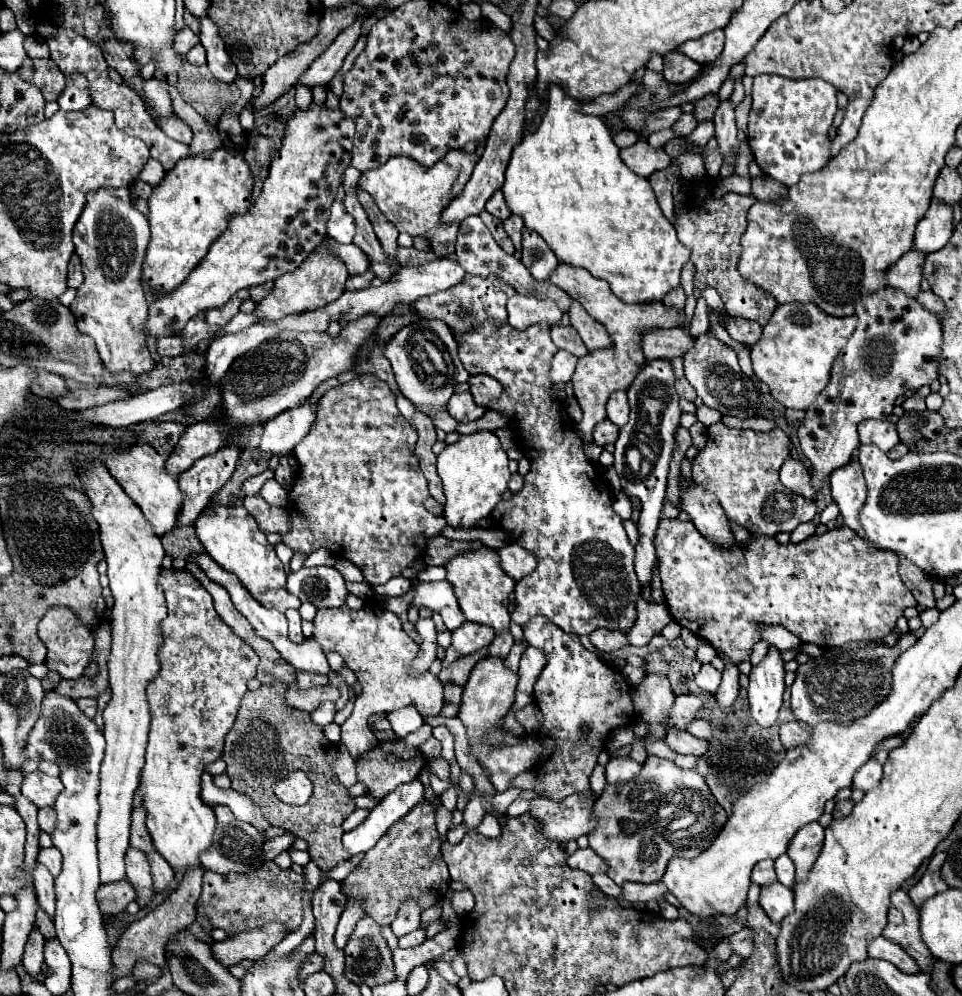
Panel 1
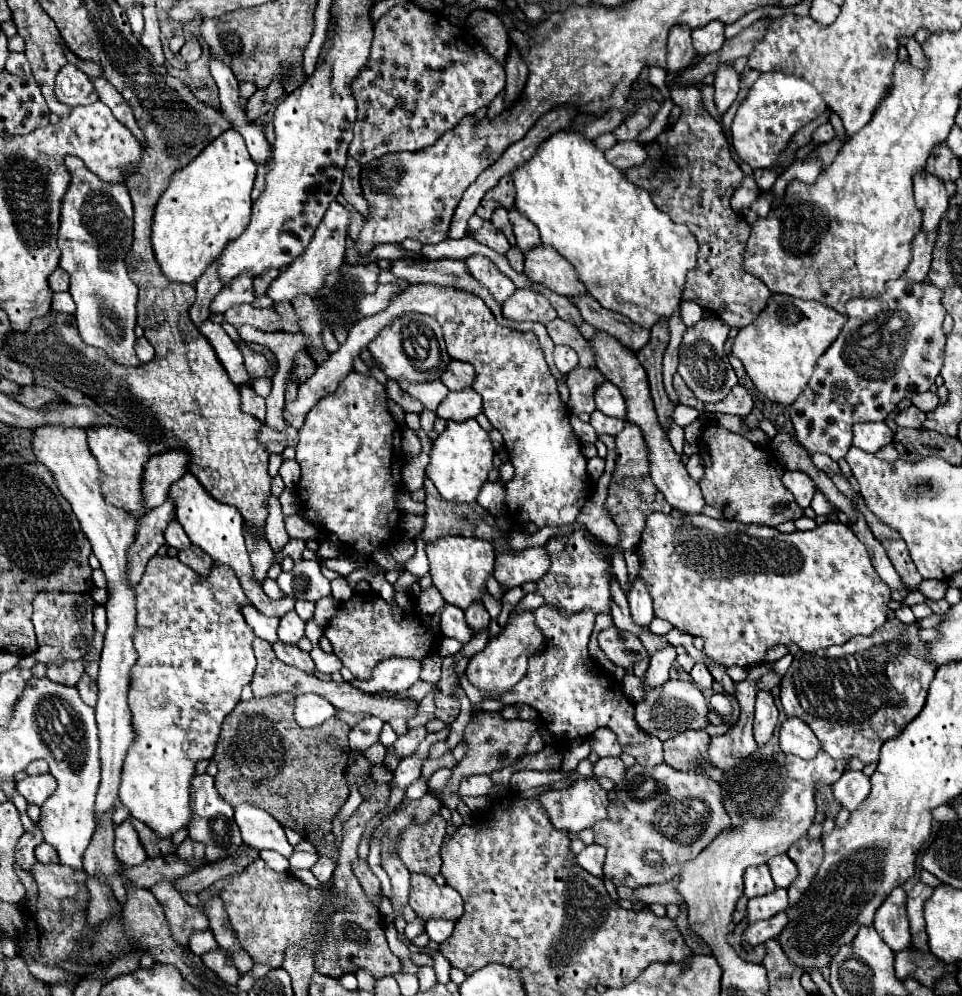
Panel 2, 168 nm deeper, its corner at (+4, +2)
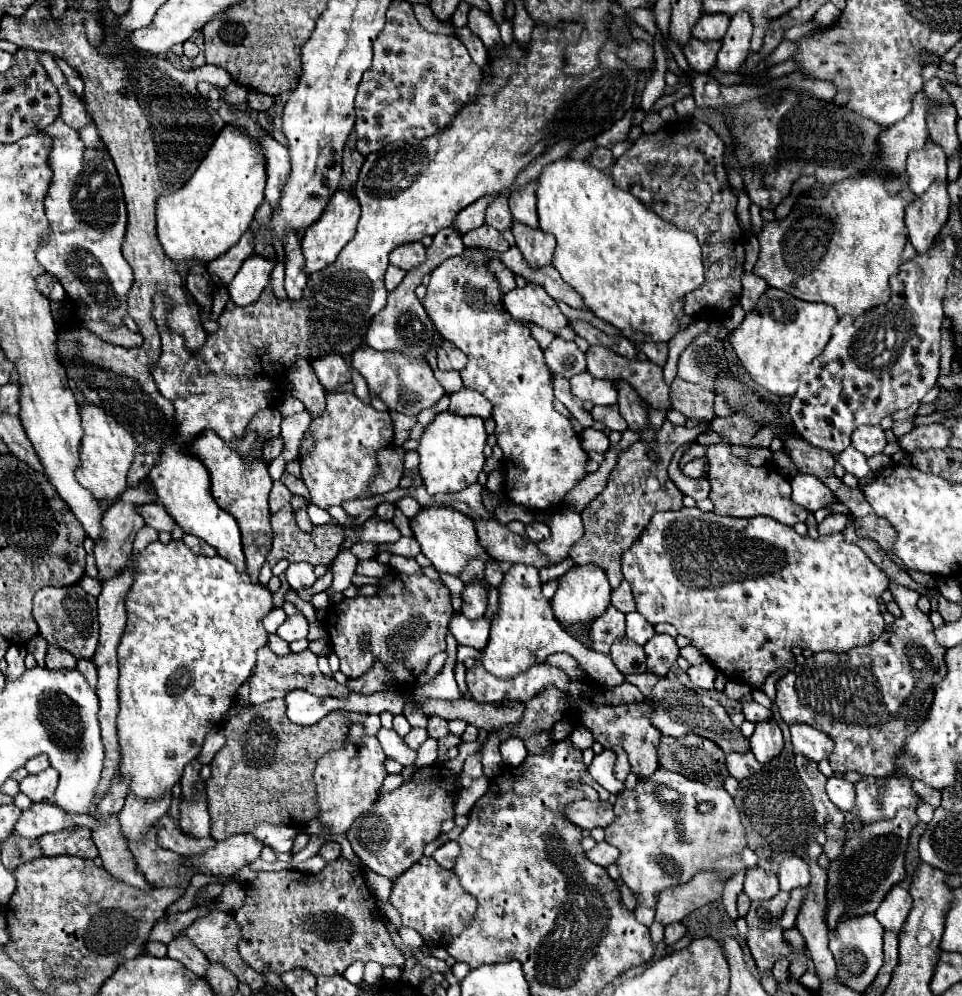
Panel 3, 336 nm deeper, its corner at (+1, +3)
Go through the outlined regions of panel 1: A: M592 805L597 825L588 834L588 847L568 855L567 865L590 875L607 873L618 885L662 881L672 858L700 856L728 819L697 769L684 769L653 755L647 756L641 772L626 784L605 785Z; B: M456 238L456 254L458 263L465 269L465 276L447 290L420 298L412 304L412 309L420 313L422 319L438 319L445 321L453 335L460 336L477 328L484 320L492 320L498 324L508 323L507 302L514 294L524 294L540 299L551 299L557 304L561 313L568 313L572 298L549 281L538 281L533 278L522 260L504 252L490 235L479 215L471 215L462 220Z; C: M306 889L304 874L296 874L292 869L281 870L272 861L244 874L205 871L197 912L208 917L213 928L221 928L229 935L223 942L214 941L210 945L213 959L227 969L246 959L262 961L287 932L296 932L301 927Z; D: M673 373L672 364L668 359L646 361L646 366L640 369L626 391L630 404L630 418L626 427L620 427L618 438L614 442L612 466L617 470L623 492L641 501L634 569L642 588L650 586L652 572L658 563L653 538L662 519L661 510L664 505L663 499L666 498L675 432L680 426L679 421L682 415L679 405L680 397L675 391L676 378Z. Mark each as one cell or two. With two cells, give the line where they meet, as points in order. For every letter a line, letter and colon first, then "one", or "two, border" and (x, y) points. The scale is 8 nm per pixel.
A: two, border (588, 847), (593, 849), (606, 862), (606, 872)
B: two, border (465, 273), (468, 272), (482, 276), (498, 275), (516, 292)
C: two, border (287, 931), (279, 922), (273, 921), (229, 937)
D: one

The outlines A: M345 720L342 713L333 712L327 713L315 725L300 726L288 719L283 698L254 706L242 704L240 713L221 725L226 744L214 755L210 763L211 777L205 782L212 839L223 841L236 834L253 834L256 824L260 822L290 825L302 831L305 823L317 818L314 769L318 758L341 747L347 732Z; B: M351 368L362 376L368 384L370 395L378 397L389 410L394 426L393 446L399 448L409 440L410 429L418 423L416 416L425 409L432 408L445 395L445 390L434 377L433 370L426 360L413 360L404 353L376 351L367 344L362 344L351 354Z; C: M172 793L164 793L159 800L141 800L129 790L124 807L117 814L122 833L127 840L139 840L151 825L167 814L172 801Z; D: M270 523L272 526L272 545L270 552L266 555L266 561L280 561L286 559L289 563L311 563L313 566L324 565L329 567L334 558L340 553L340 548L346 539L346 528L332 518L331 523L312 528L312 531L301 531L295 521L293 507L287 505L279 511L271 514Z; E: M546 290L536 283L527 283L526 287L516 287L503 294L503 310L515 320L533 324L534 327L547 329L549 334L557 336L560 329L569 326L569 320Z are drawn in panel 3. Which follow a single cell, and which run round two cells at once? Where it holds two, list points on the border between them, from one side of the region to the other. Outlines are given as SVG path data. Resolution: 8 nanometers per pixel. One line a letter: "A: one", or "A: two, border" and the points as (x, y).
A: one
B: two, border (389, 411), (396, 410), (403, 414), (412, 414), (415, 417)
C: one
D: one
E: one

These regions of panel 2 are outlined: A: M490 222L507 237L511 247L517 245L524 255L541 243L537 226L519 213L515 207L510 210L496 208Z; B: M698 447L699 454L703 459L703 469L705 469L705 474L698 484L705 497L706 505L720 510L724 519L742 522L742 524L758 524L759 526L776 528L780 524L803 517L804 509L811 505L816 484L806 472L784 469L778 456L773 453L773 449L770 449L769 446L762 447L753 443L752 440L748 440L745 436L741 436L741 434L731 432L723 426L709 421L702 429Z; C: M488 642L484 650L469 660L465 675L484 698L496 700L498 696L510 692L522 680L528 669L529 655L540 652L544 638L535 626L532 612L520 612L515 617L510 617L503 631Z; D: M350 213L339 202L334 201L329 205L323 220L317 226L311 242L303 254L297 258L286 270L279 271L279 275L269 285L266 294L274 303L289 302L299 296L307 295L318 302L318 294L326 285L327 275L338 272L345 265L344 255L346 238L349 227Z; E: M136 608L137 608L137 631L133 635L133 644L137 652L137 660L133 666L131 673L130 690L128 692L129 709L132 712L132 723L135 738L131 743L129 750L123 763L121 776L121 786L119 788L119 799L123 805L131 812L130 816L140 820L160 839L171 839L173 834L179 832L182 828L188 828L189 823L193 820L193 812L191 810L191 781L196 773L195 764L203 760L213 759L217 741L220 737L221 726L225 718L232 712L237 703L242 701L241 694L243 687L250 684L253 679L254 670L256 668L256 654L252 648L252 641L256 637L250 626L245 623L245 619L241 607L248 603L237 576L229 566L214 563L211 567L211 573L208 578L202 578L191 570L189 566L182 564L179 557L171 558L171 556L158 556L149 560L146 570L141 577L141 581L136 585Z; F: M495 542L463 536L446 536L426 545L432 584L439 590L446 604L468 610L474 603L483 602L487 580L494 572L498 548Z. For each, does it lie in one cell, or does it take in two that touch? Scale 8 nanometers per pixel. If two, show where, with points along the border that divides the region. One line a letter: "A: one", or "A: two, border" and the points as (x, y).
A: two, border (509, 210), (508, 219), (516, 244)
B: two, border (784, 469), (781, 474), (781, 482), (791, 492), (794, 500), (804, 508)
C: one
D: one
E: one
F: one

